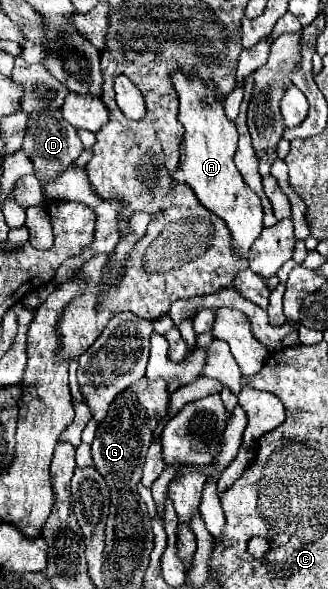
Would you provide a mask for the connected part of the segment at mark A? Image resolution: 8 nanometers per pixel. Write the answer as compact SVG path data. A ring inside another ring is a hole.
M177 69L171 75L171 83L181 103L179 123L185 127L185 135L179 147L179 165L171 173L171 187L175 189L177 185L189 185L203 207L225 219L227 227L233 233L235 253L247 258L253 241L263 229L263 207L259 197L245 185L241 173L233 163L239 133L235 123L225 115L225 97L219 95L215 87L203 81L197 73L185 75Z

